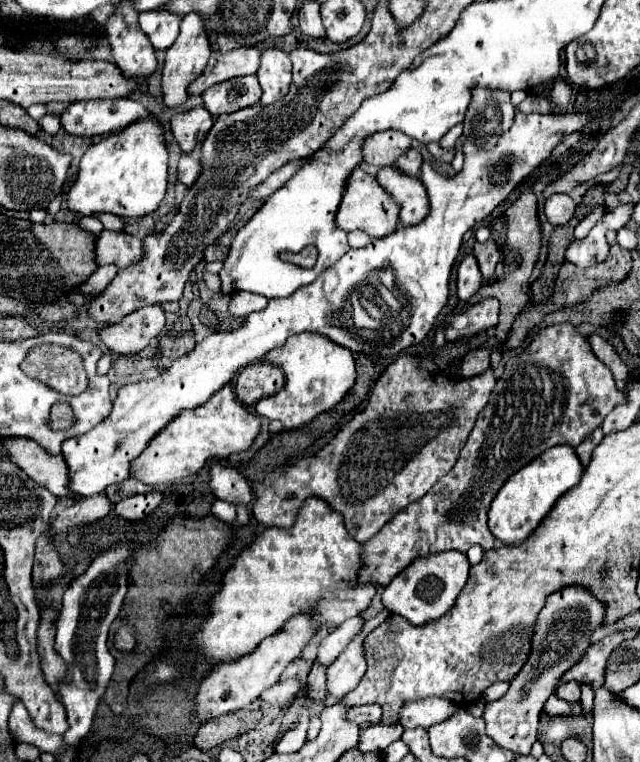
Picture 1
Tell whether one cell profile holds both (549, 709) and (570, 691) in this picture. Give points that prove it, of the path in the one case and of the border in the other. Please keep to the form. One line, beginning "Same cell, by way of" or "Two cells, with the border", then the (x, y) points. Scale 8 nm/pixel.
Two cells, with the border (555, 693), (557, 694), (557, 697), (559, 697), (559, 699), (569, 702), (570, 704), (580, 702)

